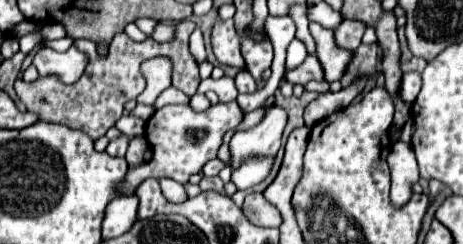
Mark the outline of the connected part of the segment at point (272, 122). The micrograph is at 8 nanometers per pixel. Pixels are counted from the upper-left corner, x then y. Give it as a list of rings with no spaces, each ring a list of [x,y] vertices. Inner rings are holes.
[[[273,105],[265,111],[263,119],[245,131],[235,131],[231,139],[231,167],[237,167],[241,159],[249,155],[275,155],[281,147],[281,135],[287,125],[287,111]]]

